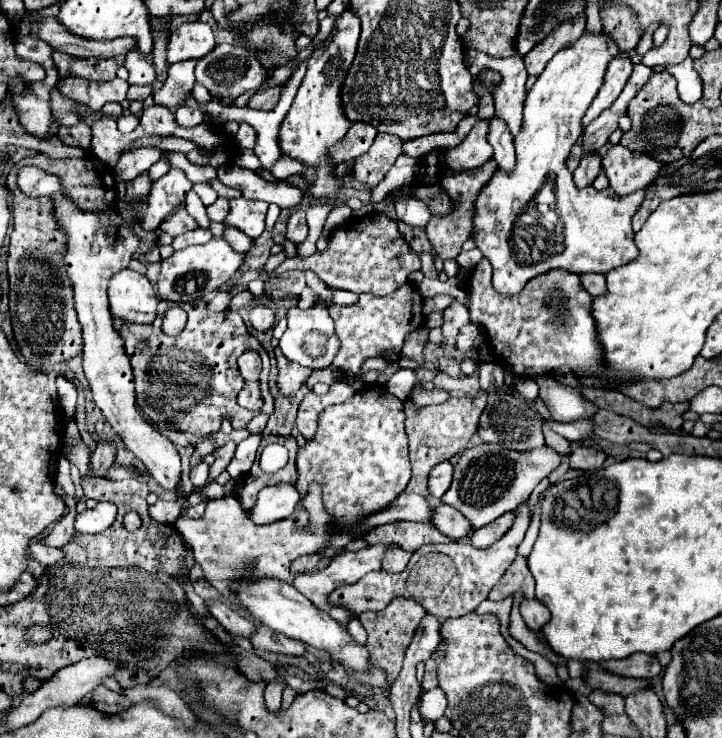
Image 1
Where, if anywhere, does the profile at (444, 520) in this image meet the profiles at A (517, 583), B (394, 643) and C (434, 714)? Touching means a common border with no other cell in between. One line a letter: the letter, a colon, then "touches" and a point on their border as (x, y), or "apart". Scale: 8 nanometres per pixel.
A: apart
B: apart
C: apart

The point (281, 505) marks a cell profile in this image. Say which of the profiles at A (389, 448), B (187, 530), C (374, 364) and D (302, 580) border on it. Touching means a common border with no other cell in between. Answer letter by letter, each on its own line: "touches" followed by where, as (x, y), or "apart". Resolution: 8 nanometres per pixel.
A: touches (298, 491)
B: touches (272, 522)
C: apart
D: apart

